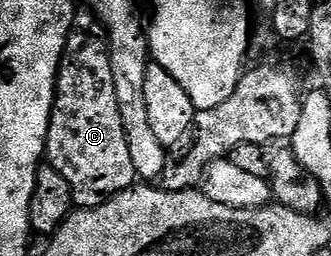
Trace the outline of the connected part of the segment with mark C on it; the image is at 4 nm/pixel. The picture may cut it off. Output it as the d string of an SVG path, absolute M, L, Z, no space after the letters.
M77 27L68 36L56 75L56 97L44 143L47 167L58 170L58 174L66 178L72 191L73 205L80 210L105 204L138 180L130 149L126 146L126 130L122 130L122 114L118 114L118 93L114 91L114 70L110 66L112 51L108 48L108 37L103 27L95 27Z

